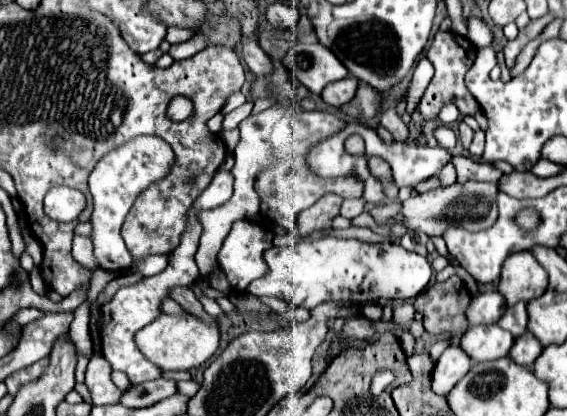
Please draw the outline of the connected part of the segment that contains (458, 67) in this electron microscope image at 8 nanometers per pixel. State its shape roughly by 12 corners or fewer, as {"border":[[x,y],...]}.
{"border":[[436,31],[426,57],[434,73],[418,111],[434,119],[444,103],[462,115],[480,107],[464,75],[476,47],[452,31]]}

